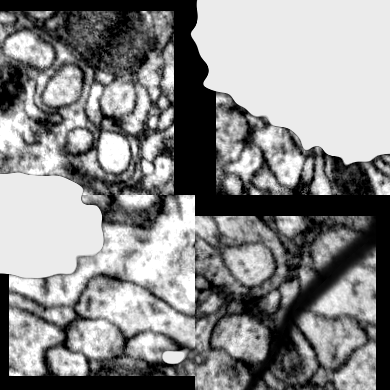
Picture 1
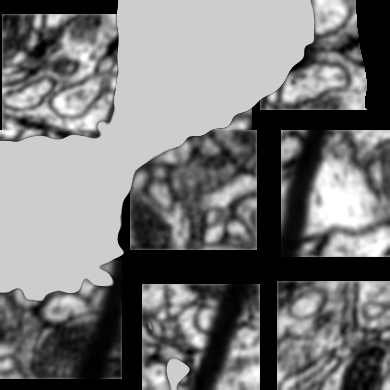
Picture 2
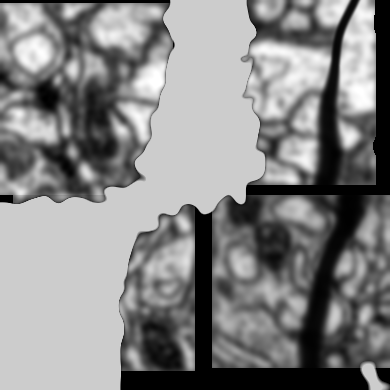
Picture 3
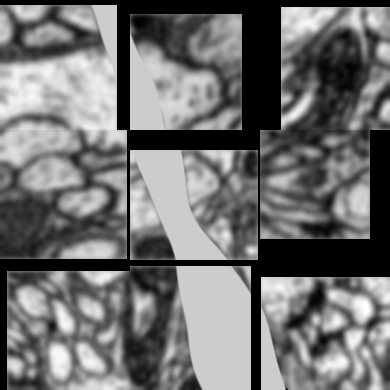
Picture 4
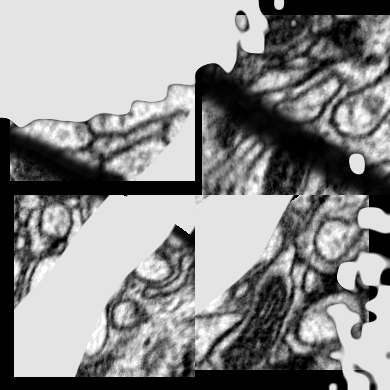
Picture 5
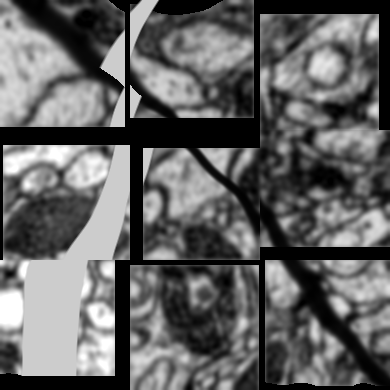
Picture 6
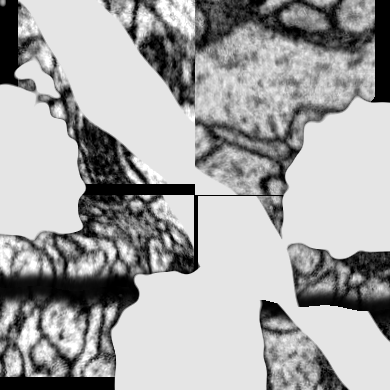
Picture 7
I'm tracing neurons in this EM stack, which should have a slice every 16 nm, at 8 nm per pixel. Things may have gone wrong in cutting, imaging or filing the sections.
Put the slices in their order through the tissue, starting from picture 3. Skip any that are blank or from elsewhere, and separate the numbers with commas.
3, 2, 1, 5, 7, 6, 4

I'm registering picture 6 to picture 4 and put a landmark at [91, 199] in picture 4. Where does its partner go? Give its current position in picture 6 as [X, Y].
[150, 203]

